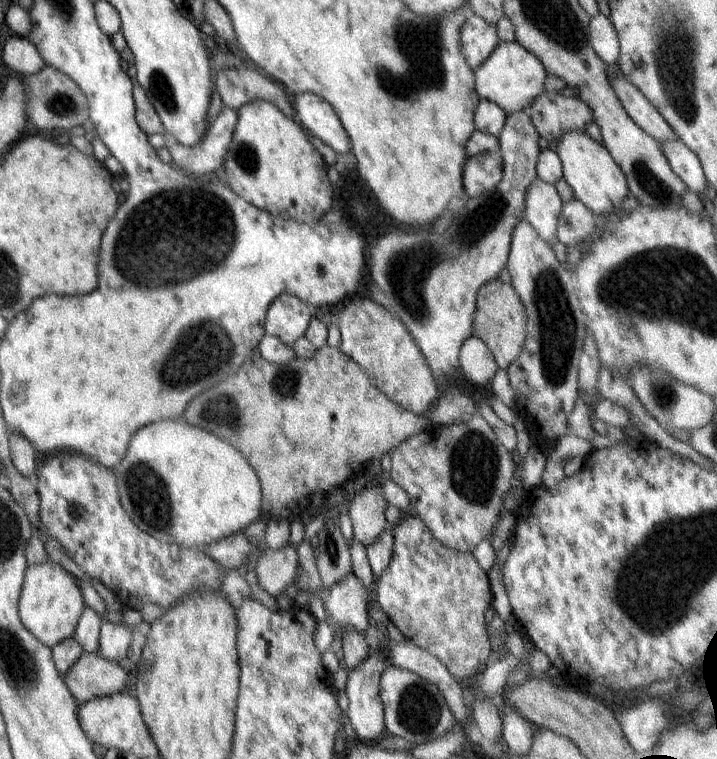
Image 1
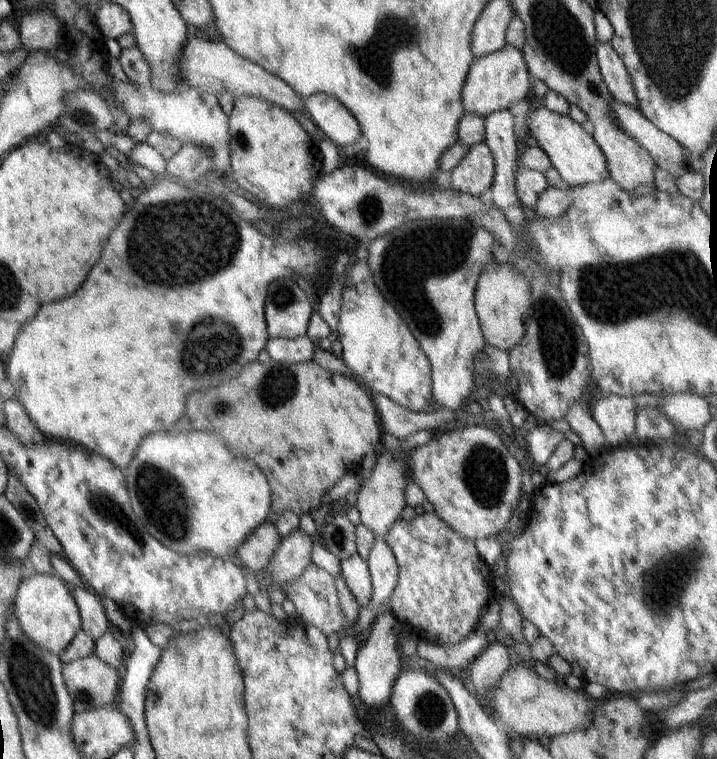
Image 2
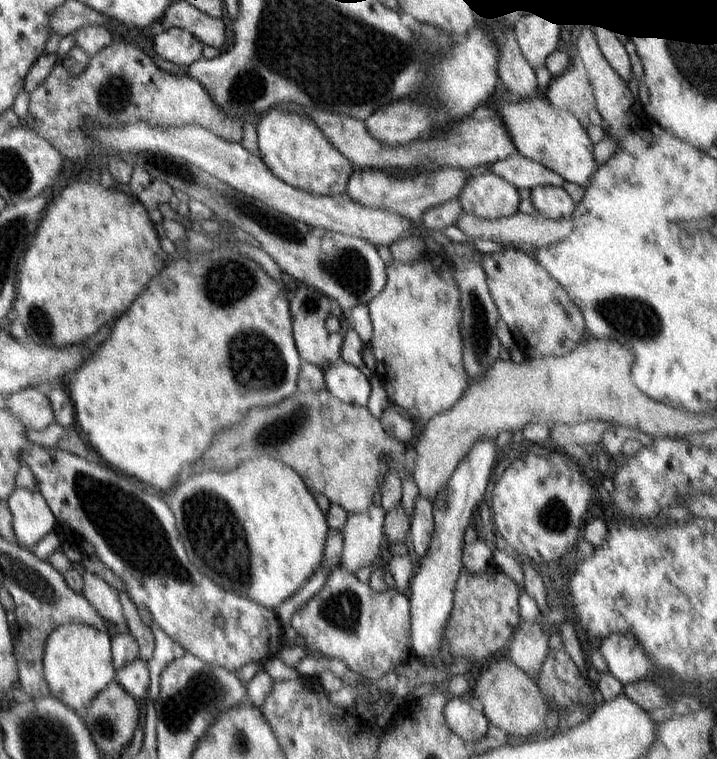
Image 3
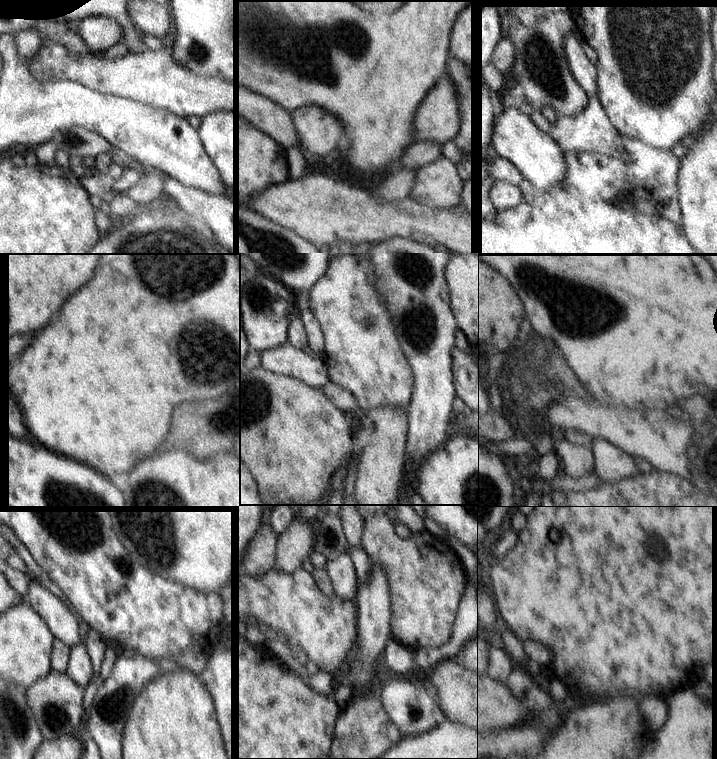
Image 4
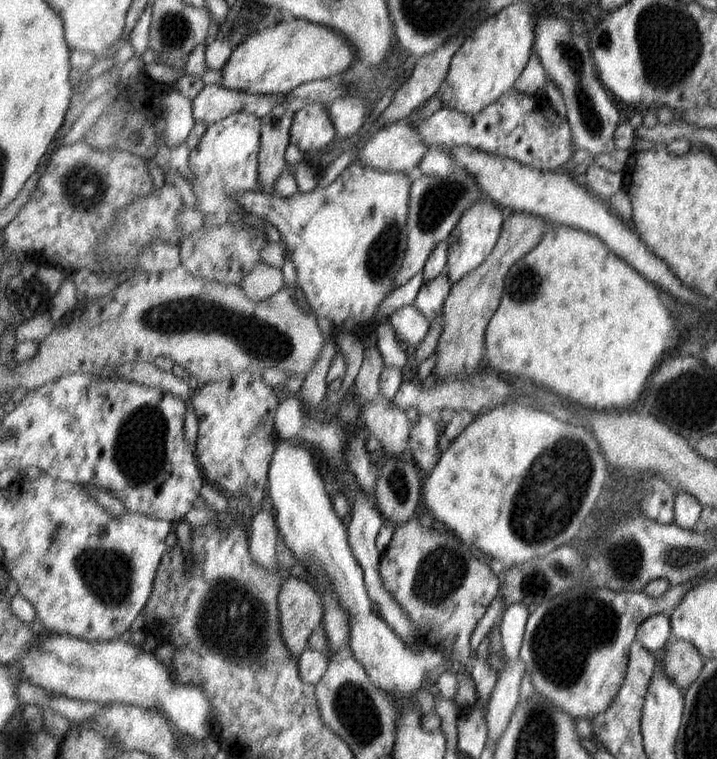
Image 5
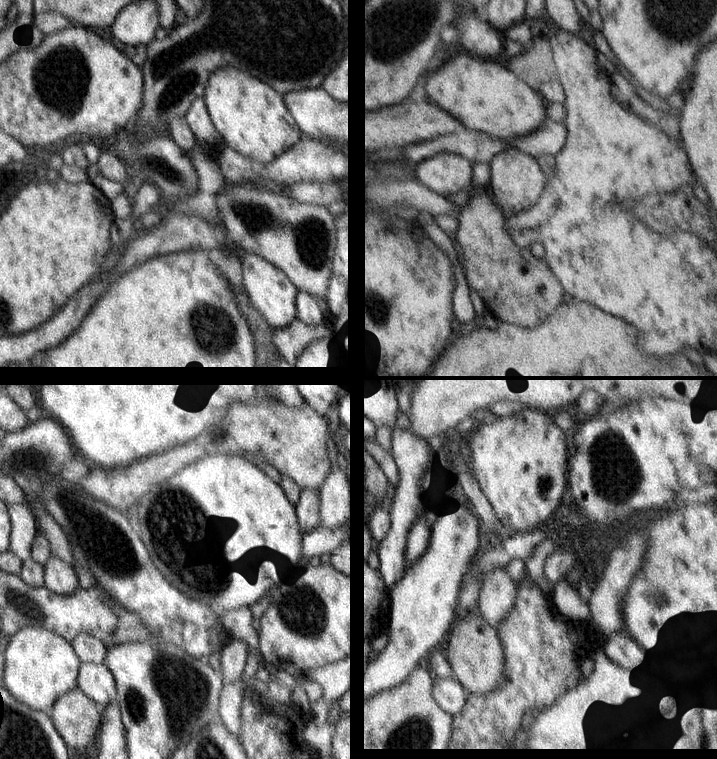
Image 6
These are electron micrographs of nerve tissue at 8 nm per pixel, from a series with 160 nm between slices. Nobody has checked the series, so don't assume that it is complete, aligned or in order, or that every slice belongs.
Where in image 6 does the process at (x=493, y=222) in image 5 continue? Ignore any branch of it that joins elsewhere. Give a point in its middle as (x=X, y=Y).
(x=274, y=295)

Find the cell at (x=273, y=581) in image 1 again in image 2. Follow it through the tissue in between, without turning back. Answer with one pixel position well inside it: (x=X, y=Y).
(x=294, y=556)

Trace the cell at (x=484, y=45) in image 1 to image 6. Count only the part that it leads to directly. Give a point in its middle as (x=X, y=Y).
(x=508, y=6)

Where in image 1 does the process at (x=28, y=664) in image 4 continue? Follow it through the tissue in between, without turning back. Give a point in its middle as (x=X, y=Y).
(x=51, y=604)

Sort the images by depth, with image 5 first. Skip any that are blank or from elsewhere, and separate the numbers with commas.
5, 6, 3, 4, 2, 1

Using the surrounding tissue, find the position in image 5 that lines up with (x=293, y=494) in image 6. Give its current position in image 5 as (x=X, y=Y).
(x=449, y=445)

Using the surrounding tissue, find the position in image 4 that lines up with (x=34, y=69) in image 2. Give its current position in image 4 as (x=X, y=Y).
(x=4, y=81)

